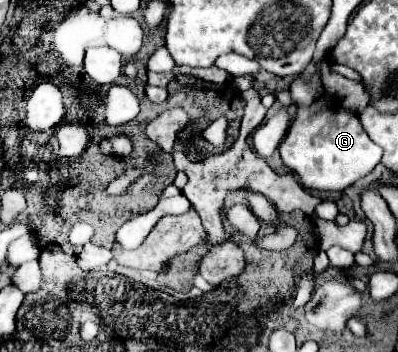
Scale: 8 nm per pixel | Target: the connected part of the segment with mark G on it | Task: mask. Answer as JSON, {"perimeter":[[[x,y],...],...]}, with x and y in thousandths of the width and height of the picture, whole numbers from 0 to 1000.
{"perimeter":[[[829,295],[829,307],[789,330],[774,318],[774,301],[749,301],[749,330],[698,426],[714,472],[744,489],[769,534],[839,545],[864,545],[894,511],[930,494],[960,449],[960,420],[930,398],[899,330],[844,295]]]}

